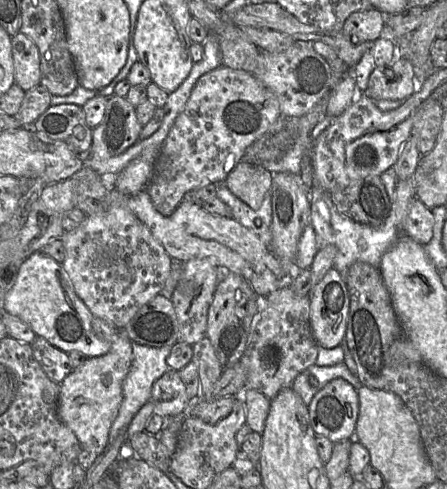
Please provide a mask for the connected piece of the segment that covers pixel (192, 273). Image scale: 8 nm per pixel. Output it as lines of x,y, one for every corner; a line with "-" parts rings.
192,259
182,263
182,275
171,297
179,331
178,342
194,345
207,337
208,311
219,284
218,266
208,259

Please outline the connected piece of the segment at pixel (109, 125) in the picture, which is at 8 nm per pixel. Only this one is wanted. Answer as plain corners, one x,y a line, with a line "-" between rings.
113,95
108,98
106,111
102,122
93,129
93,139
89,155
98,155
100,158
109,158
125,152
139,141
142,125
138,122
136,108
125,97

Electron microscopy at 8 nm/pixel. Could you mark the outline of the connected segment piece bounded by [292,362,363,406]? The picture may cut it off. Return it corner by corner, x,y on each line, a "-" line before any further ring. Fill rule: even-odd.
343,362
333,366
311,365
295,378
292,389
308,406
315,394
329,381
336,378
343,378
353,385
356,390
363,386
358,377
353,375

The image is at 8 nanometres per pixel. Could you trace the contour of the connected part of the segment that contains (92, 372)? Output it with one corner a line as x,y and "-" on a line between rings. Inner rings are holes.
119,330
107,353
85,360
59,383
57,412
62,422
76,435
80,447
101,454
109,441
109,432
122,399
122,385
132,363
132,341
125,330

